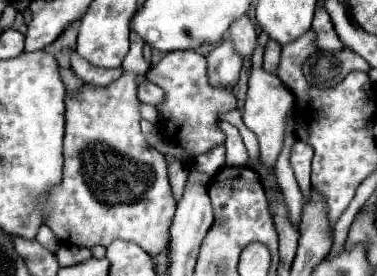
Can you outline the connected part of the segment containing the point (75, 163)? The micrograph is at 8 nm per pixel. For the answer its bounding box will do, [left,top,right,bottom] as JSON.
[46,34,176,256]

